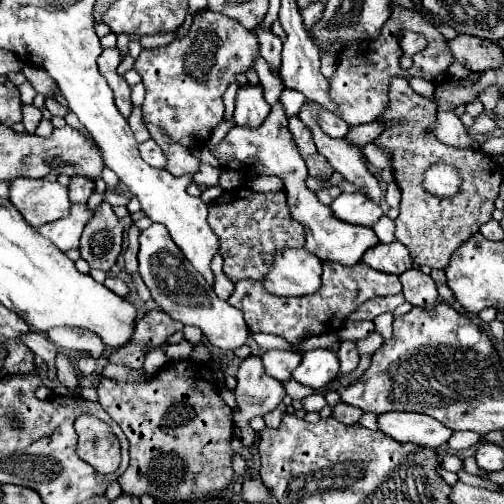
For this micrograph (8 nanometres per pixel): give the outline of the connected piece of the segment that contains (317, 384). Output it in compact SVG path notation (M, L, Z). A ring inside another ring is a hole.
M312 349L302 355L302 363L294 369L292 377L312 389L322 389L338 377L338 357L330 349Z

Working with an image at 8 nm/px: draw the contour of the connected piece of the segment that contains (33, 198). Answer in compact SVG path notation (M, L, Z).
M18 177L10 181L10 201L22 213L28 225L40 227L70 213L70 199L66 187L46 179Z

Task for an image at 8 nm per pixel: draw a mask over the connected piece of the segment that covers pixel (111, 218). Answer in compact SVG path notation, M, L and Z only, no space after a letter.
M102 203L96 209L94 219L82 231L82 259L86 259L92 269L108 271L116 263L116 257L122 249L122 231L122 223L114 215L112 207Z

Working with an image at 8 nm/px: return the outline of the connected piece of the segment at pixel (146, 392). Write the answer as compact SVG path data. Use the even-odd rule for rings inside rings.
M168 361L152 381L114 383L100 379L98 403L130 441L130 465L118 477L128 495L152 495L158 501L194 499L228 487L232 471L232 409L220 399L204 363Z

